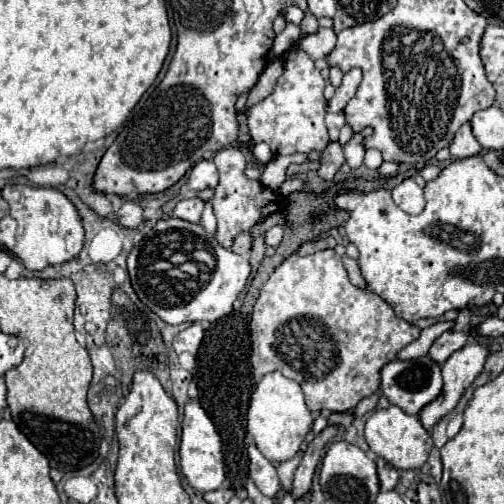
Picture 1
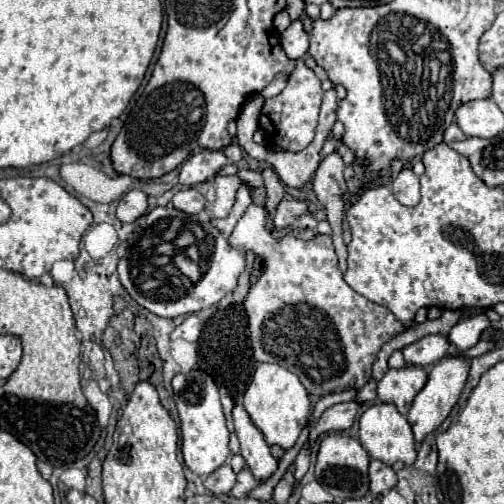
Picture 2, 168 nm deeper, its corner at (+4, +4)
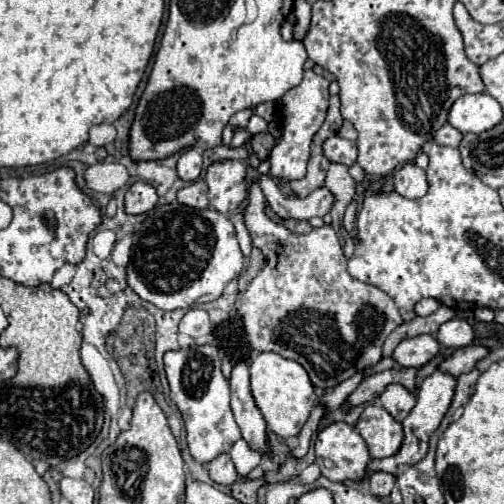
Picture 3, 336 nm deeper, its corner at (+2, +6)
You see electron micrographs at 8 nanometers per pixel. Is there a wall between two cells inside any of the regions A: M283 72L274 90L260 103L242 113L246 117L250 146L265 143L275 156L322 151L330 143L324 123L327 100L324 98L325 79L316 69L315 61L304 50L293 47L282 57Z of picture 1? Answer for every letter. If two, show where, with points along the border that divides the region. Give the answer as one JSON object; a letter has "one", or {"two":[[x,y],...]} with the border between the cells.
{"A":"one"}

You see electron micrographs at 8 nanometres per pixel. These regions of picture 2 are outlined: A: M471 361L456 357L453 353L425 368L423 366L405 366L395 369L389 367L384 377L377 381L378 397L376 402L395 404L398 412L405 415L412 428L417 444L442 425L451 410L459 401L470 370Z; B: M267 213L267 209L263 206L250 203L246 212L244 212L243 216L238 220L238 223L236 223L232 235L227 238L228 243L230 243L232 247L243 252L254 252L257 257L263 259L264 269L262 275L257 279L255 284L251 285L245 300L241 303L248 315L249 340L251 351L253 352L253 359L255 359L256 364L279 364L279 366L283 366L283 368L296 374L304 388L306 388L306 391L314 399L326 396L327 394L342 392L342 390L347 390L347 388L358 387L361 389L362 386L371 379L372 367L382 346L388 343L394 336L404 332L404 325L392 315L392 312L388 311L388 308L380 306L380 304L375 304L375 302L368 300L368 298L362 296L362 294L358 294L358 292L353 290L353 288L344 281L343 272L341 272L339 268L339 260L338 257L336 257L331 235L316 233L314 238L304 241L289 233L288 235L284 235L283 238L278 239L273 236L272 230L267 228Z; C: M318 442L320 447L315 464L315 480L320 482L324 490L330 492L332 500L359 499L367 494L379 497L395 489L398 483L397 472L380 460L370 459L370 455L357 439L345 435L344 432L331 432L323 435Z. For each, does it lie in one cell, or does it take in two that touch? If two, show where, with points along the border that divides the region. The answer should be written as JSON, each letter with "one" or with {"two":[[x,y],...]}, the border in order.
{"A":{"two":[[428,368],[426,371],[427,379],[415,394],[406,415]]},"B":"one","C":{"two":[[371,459],[368,464],[369,493]]}}

